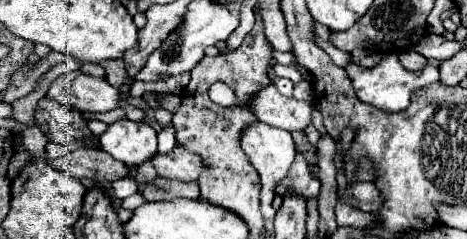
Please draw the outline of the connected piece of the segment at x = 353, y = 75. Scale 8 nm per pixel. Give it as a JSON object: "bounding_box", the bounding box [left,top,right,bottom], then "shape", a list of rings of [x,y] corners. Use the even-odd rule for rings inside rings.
{"bounding_box":[346,54,438,112],"shape":[[[384,54],[382,60],[372,66],[372,68],[364,68],[364,66],[346,66],[346,72],[352,80],[352,86],[354,86],[354,92],[356,96],[366,102],[366,104],[372,104],[380,110],[386,110],[386,112],[400,112],[400,110],[406,110],[412,102],[412,94],[418,92],[418,88],[424,88],[424,86],[430,86],[434,82],[438,82],[438,68],[434,66],[426,66],[422,72],[412,72],[412,70],[406,70],[398,56],[396,54]]]}

